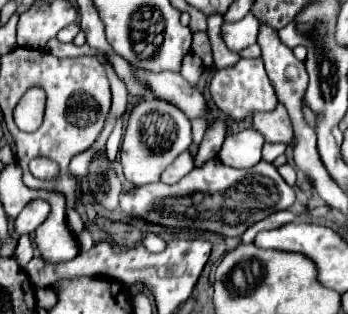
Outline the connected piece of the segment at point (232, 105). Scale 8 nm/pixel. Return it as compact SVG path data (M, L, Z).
M241 58L235 66L217 70L209 88L211 88L211 98L215 106L231 122L243 122L245 118L251 118L257 112L269 112L269 110L275 110L277 106L277 96L267 78L263 58Z

